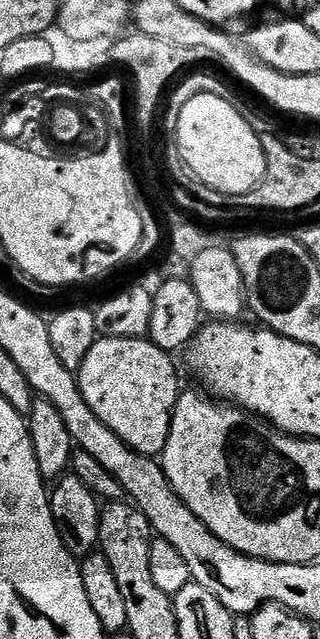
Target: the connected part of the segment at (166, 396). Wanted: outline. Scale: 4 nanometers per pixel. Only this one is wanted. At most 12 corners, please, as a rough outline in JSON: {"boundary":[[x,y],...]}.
{"boundary":[[102,338],[83,400],[135,453],[160,456],[177,403],[170,351]]}

